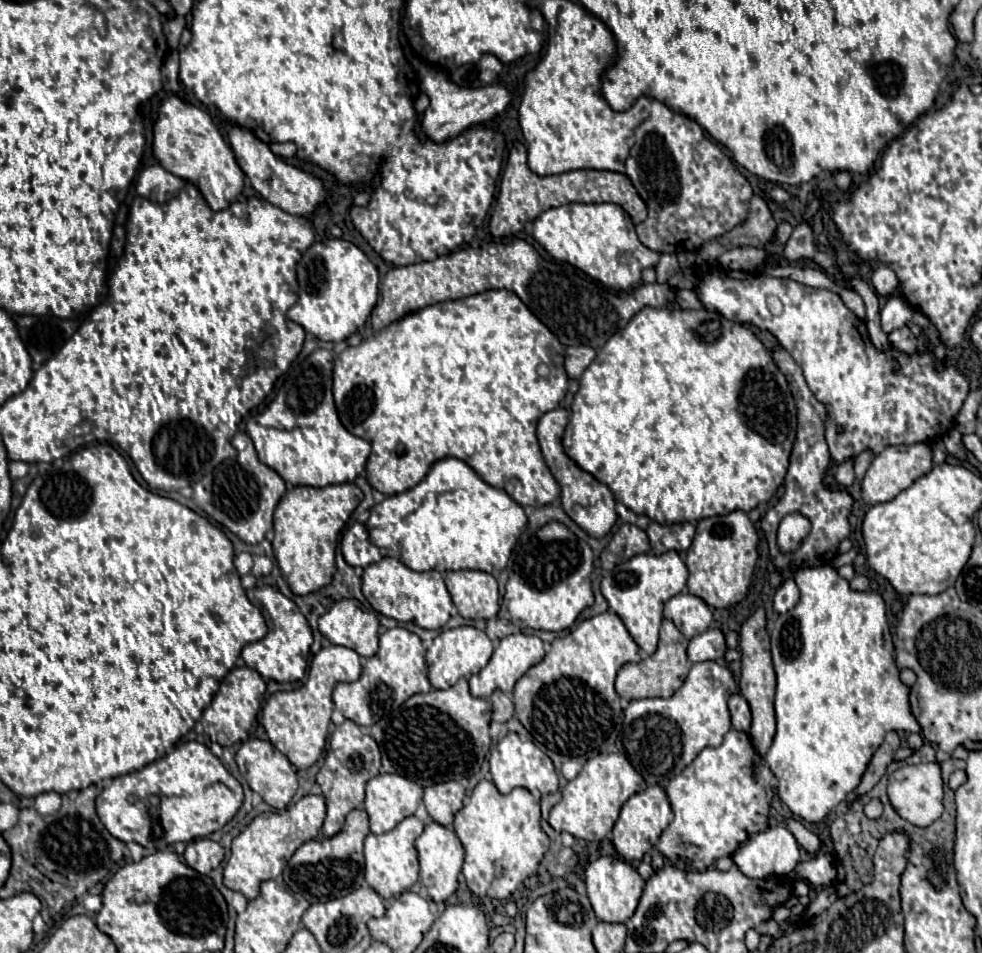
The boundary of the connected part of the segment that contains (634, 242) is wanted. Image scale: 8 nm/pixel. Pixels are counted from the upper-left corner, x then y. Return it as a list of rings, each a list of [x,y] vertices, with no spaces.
[[[567,203],[561,207],[547,209],[533,221],[533,237],[551,257],[575,265],[577,269],[585,271],[587,275],[591,275],[593,279],[601,281],[603,285],[615,291],[625,291],[635,287],[641,279],[641,271],[645,267],[655,267],[659,261],[659,253],[647,249],[637,239],[633,221],[627,219],[627,213],[623,211],[623,207],[615,203]]]

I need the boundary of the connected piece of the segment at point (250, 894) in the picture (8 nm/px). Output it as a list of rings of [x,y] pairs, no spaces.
[[[305,795],[295,805],[291,805],[285,813],[269,811],[257,815],[245,827],[245,831],[241,831],[233,839],[231,857],[223,869],[223,885],[243,893],[247,899],[255,899],[259,895],[261,881],[279,877],[283,867],[291,859],[291,855],[297,851],[297,847],[317,837],[323,821],[325,821],[325,799],[317,795]]]

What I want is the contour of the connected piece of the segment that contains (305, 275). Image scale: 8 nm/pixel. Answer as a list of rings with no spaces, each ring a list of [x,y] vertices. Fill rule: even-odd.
[[[329,239],[309,247],[297,267],[299,299],[287,319],[301,325],[319,341],[339,343],[359,331],[379,299],[379,273],[367,255],[345,239]]]

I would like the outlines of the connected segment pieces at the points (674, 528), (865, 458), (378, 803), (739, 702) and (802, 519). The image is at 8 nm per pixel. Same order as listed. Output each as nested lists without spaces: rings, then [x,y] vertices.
[[[649,523],[647,527],[649,543],[651,543],[651,553],[661,555],[665,551],[687,551],[691,545],[691,539],[695,535],[695,527],[691,523],[677,523],[677,525],[659,525],[659,523]]]
[[[863,451],[863,455],[859,455],[859,457],[855,459],[855,475],[857,475],[857,479],[861,479],[861,477],[865,475],[867,467],[871,465],[871,459],[873,459],[871,451]]]
[[[391,773],[373,777],[365,787],[365,811],[369,815],[369,827],[375,835],[391,831],[399,821],[413,815],[423,801],[423,789]]]
[[[731,695],[729,697],[729,713],[731,713],[731,721],[733,721],[733,727],[737,731],[749,731],[751,727],[751,709],[749,709],[749,703],[739,695]]]
[[[797,511],[787,515],[777,531],[777,545],[781,549],[781,553],[791,553],[795,549],[799,549],[799,545],[803,543],[803,539],[807,539],[811,531],[811,523],[805,515],[799,515]]]

